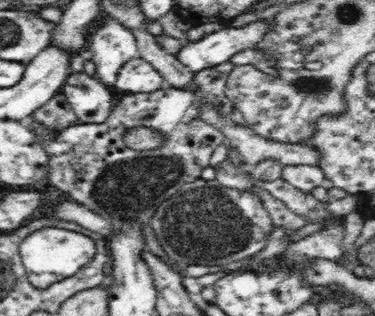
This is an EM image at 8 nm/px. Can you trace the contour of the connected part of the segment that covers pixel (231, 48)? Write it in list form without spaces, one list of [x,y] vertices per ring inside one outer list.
[[[269,20],[249,23],[241,28],[224,27],[221,31],[205,35],[196,43],[188,42],[175,57],[193,73],[197,73],[202,69],[229,62],[233,55],[257,46],[271,27]]]

